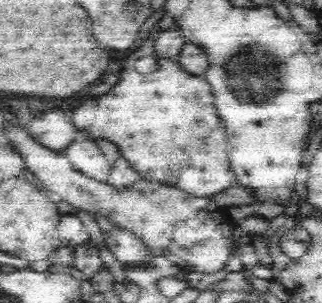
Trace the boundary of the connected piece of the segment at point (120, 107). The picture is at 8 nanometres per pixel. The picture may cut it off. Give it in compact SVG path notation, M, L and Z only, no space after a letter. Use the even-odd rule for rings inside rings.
M149 36L142 40L140 48L128 52L120 82L104 96L86 100L82 106L78 106L72 112L72 124L94 138L104 138L115 144L121 157L128 161L140 177L148 181L162 182L192 196L208 198L236 184L232 182L232 174L228 174L229 154L226 150L224 122L220 122L220 118L216 118L216 110L212 110L212 98L208 98L206 78L184 73L178 61L158 57ZM144 56L156 57L157 69L150 74L140 74L134 67L136 60Z

